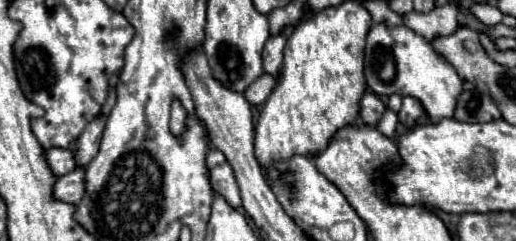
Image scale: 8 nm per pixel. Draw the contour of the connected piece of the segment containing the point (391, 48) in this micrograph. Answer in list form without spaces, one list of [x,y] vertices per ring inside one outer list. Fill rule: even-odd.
[[[377,23],[369,29],[365,45],[365,79],[369,89],[377,95],[397,93],[401,97],[417,97],[429,115],[429,121],[453,117],[457,97],[463,91],[463,81],[455,73],[453,65],[441,53],[437,53],[431,41],[405,25],[389,29],[385,23]]]

